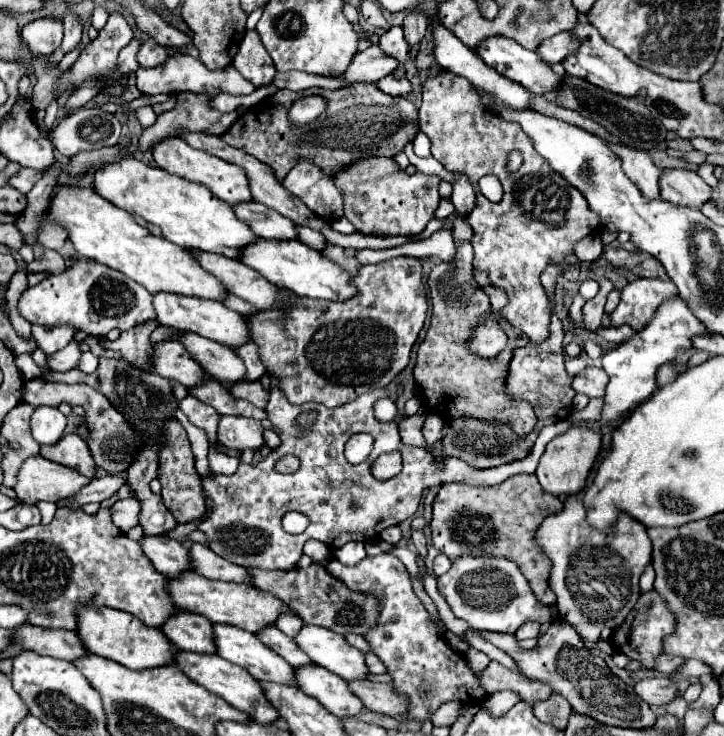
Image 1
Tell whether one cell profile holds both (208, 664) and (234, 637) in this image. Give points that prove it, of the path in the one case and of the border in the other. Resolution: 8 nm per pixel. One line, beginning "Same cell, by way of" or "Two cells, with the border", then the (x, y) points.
Two cells, with the border (216, 654), (219, 654), (223, 659), (230, 661), (232, 664), (240, 665), (243, 669), (247, 669), (260, 682)

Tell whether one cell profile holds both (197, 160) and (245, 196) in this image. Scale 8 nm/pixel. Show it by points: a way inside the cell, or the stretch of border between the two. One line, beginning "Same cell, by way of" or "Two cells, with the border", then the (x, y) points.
Same cell, by way of (206, 179), (229, 197)

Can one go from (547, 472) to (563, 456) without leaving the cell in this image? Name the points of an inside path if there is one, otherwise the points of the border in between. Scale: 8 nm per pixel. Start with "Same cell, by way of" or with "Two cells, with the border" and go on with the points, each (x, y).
Same cell, by way of (553, 463)

